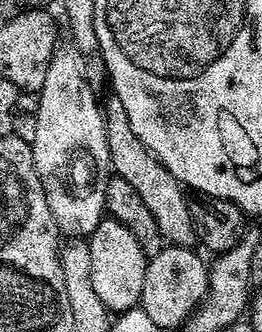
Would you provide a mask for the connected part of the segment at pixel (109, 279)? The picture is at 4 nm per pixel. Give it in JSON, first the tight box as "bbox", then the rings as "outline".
{"bbox":[87,215,149,315],"outline":[[[107,215],[91,232],[87,246],[89,263],[93,263],[93,288],[97,290],[101,303],[105,303],[105,307],[115,315],[136,308],[145,287],[149,258],[143,253],[141,243],[133,235],[133,231],[129,231],[129,227],[125,227],[116,217]]]}

